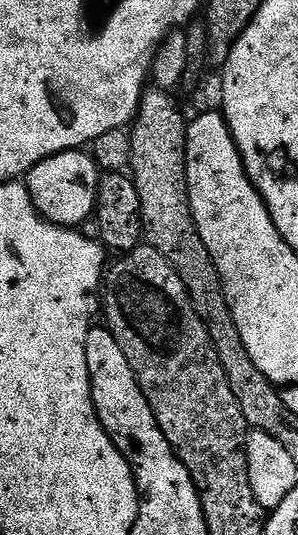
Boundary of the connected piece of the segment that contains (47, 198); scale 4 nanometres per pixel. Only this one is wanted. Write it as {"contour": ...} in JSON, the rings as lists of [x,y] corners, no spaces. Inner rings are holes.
{"contour":[[[84,150],[59,152],[35,164],[26,174],[28,193],[32,196],[38,214],[52,224],[63,228],[79,229],[89,223],[96,207],[96,187],[102,173],[95,160]]]}

